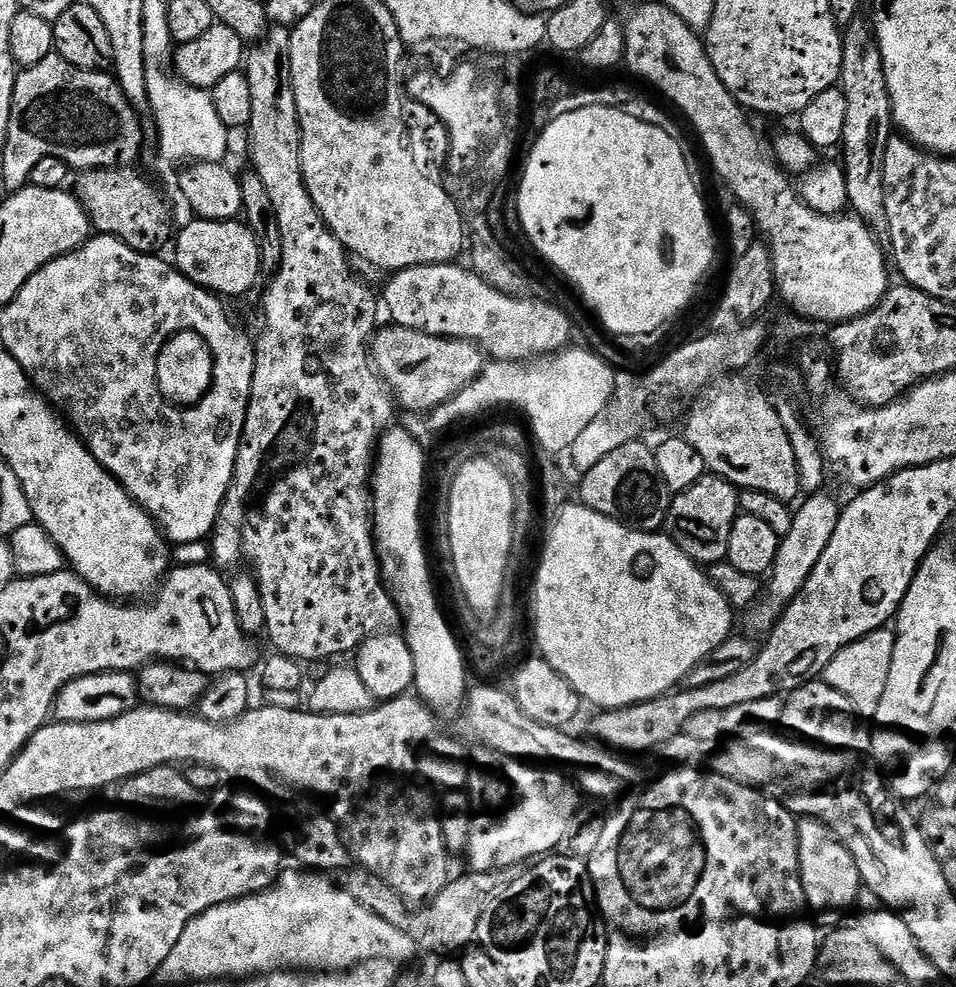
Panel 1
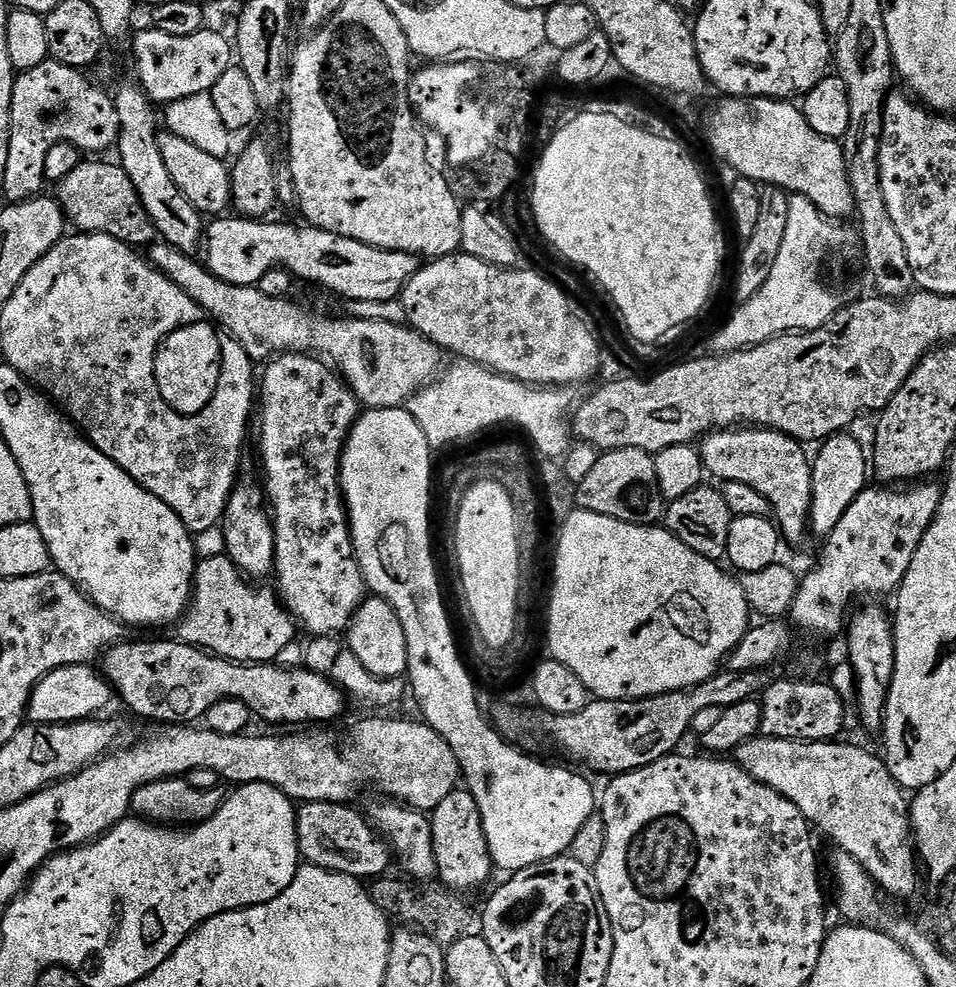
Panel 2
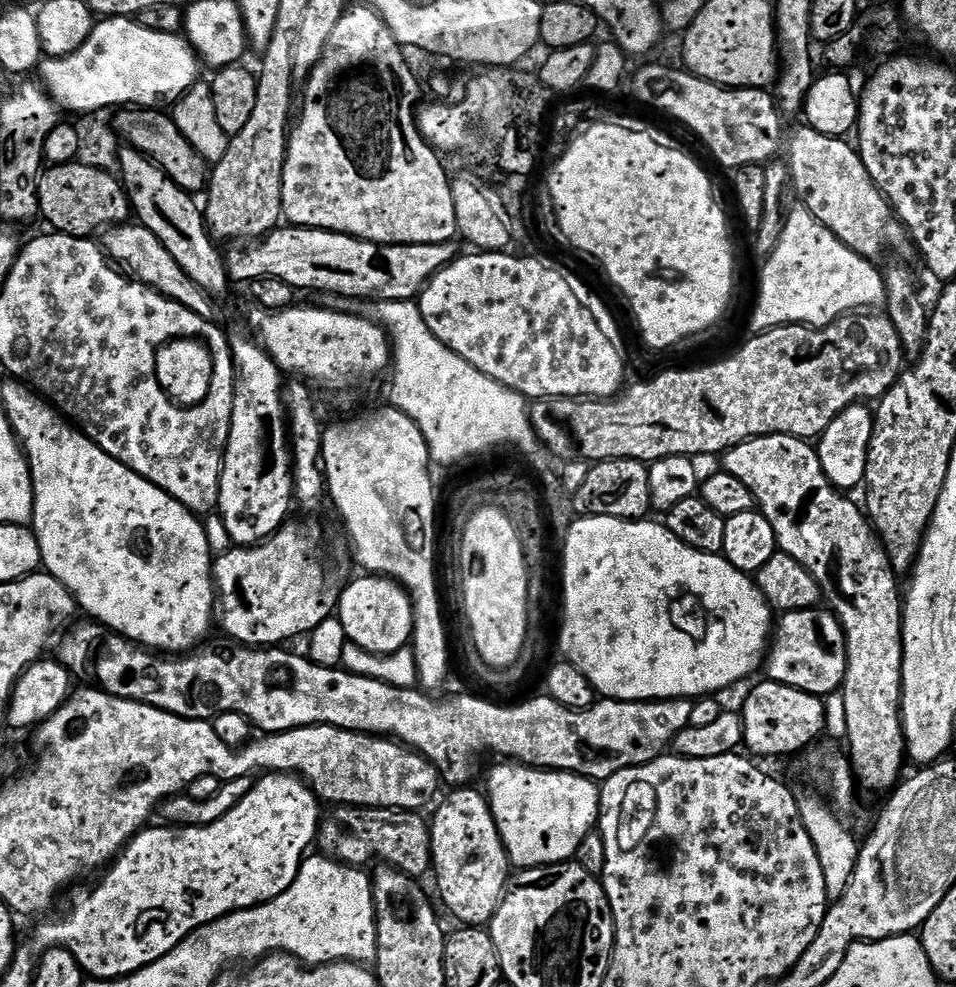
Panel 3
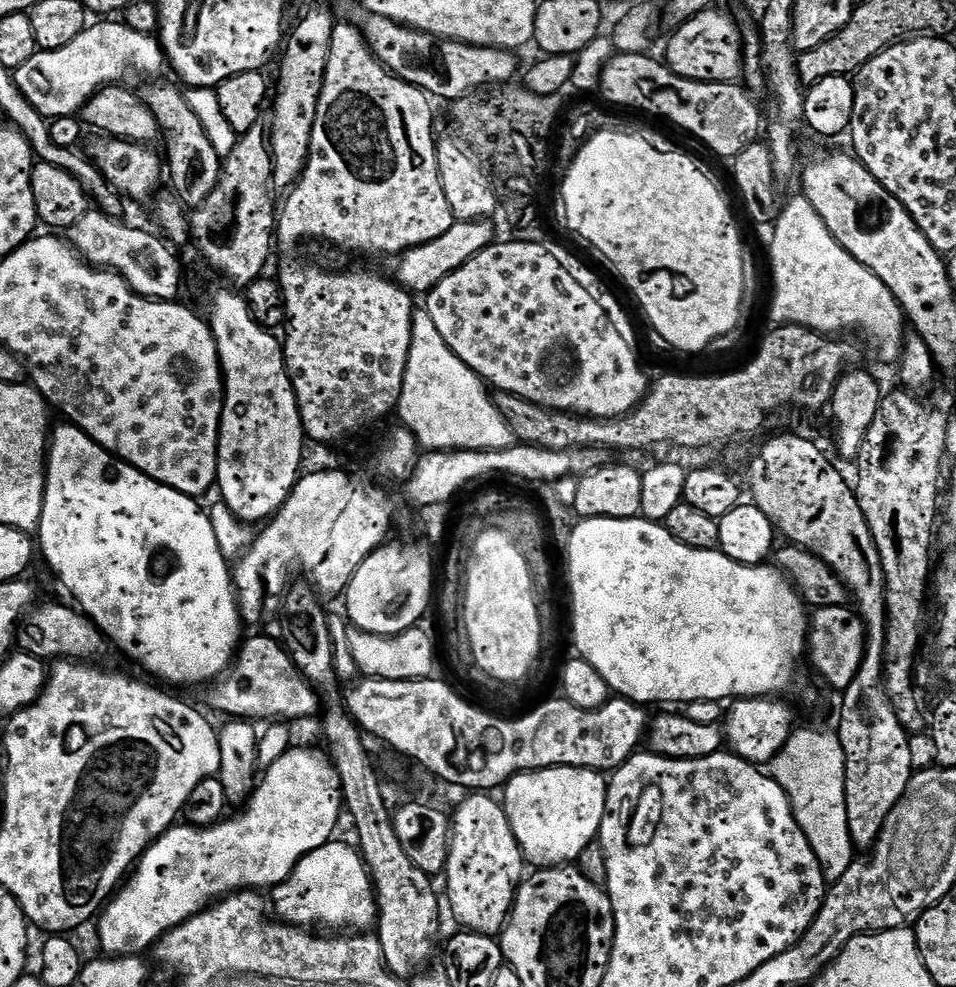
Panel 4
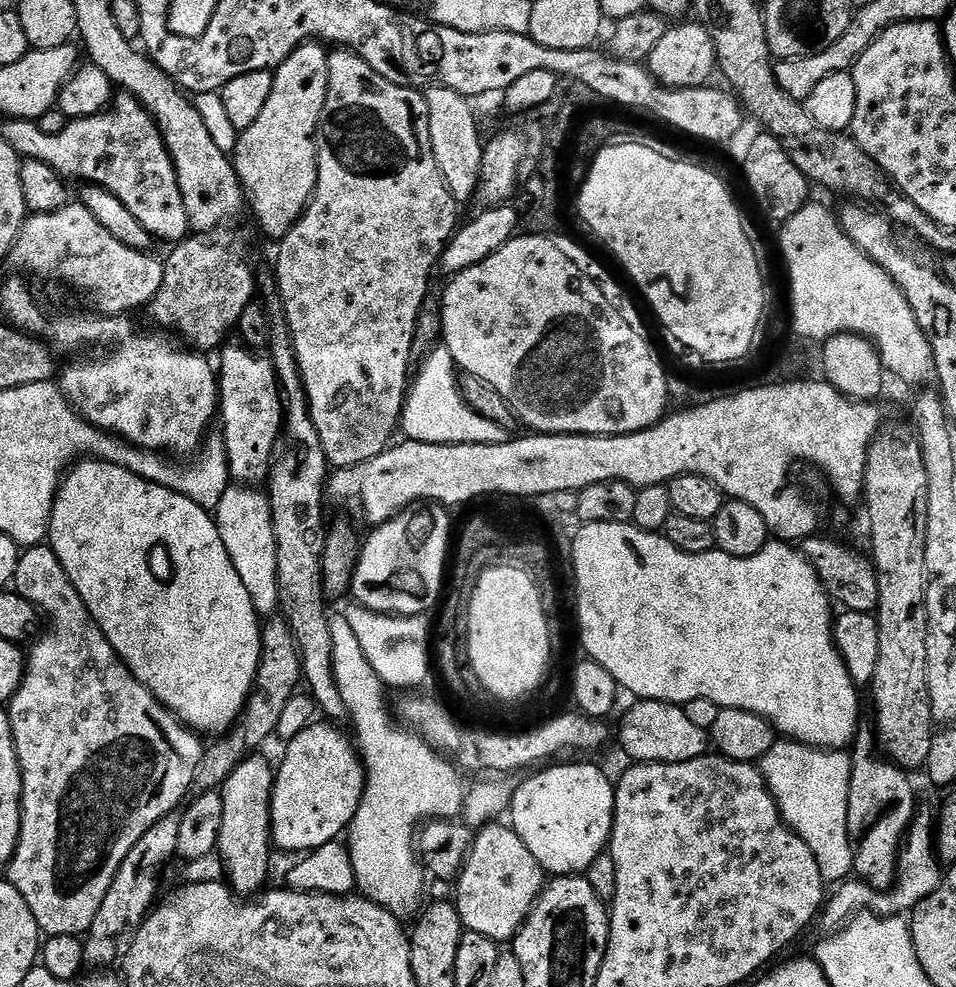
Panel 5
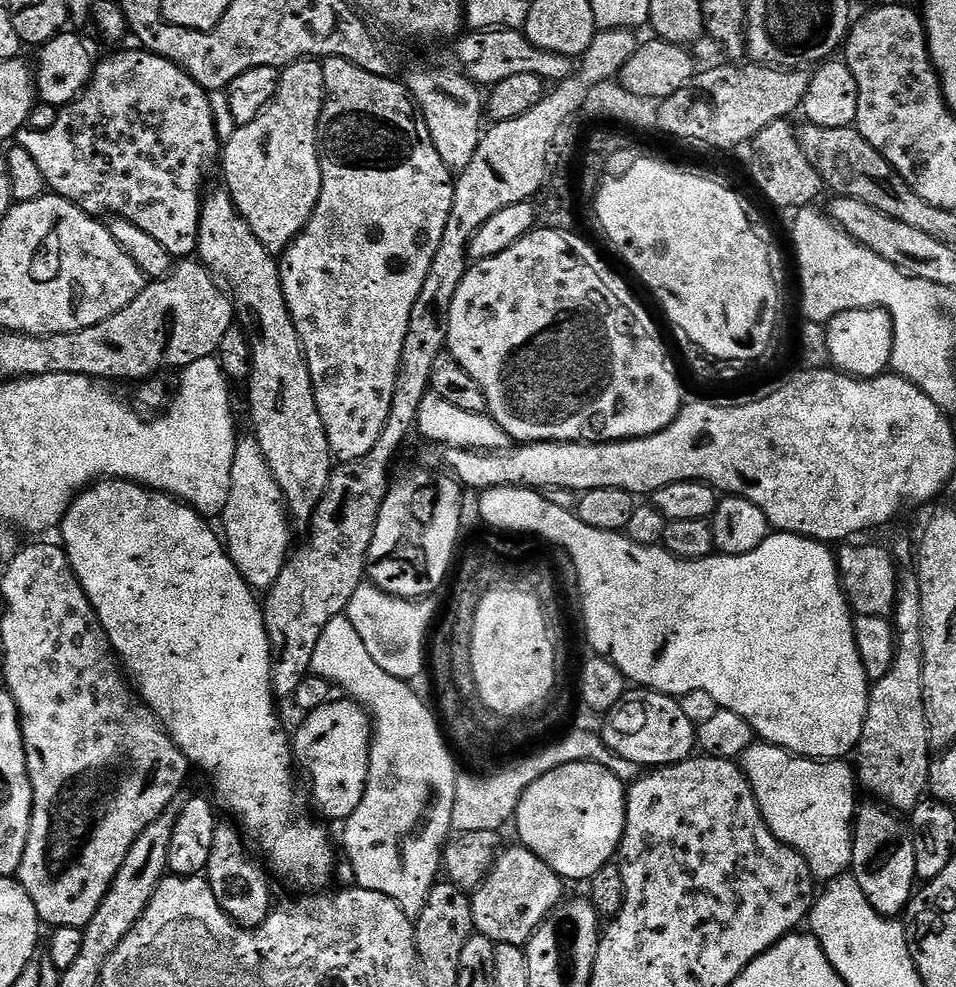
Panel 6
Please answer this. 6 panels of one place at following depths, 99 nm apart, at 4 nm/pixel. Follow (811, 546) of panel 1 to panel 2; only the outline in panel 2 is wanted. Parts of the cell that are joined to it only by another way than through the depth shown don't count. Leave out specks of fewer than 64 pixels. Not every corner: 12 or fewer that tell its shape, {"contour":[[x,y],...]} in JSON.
{"contour":[[848,432],[812,460],[809,529],[826,538],[867,487],[866,450]]}

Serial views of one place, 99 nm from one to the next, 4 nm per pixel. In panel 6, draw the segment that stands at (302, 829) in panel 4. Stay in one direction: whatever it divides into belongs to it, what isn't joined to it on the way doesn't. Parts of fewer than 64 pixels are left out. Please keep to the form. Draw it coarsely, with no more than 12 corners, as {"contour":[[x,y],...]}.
{"contour":[[351,698],[303,717],[294,760],[323,819],[364,797],[372,718]]}

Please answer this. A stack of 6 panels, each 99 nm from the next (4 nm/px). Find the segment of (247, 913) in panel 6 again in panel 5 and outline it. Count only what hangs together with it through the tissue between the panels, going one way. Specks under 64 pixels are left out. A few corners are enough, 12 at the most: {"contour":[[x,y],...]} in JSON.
{"contour":[[249,754],[219,789],[218,857],[235,895],[272,868],[274,764]]}

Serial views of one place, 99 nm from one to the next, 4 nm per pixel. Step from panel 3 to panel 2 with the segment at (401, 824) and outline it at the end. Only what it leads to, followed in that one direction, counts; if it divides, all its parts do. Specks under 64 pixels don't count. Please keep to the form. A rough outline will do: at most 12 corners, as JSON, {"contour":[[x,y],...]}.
{"contour":[[301,803],[304,864],[383,877],[387,840],[348,804]]}

